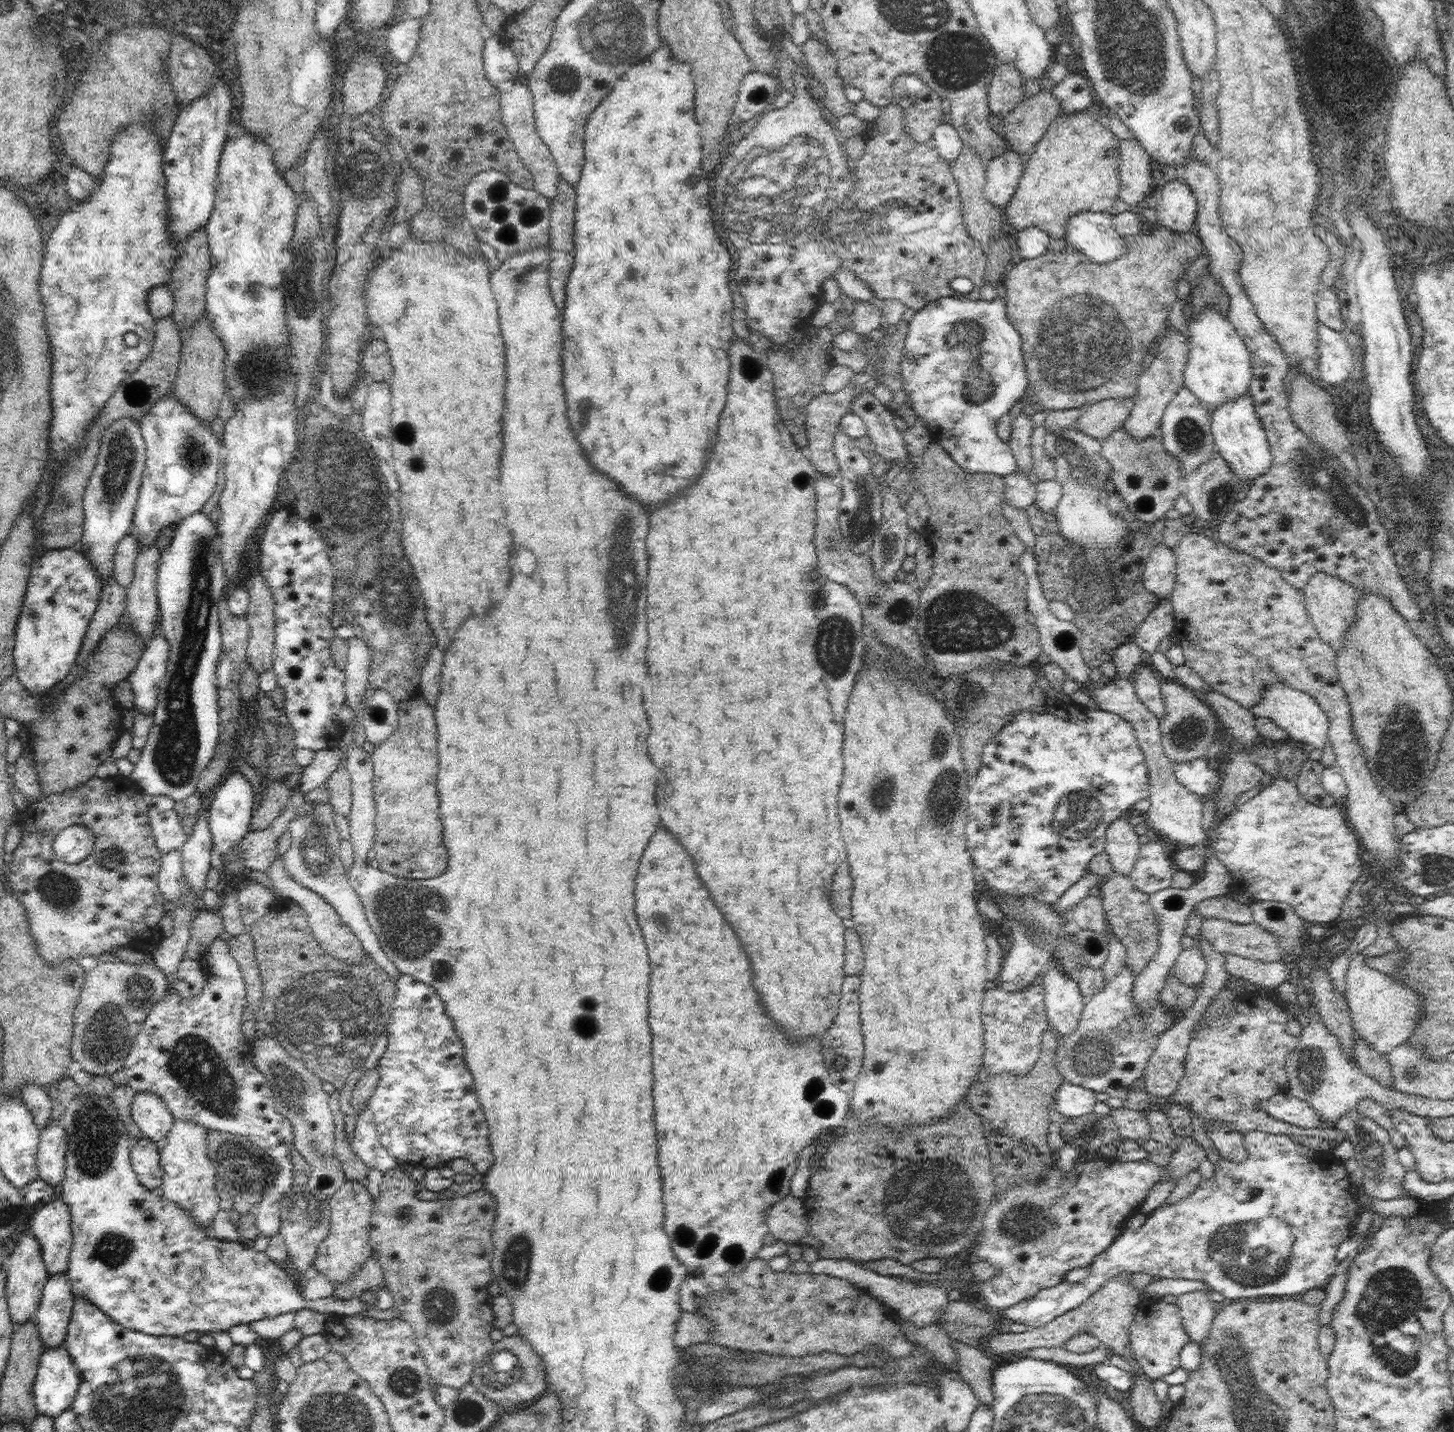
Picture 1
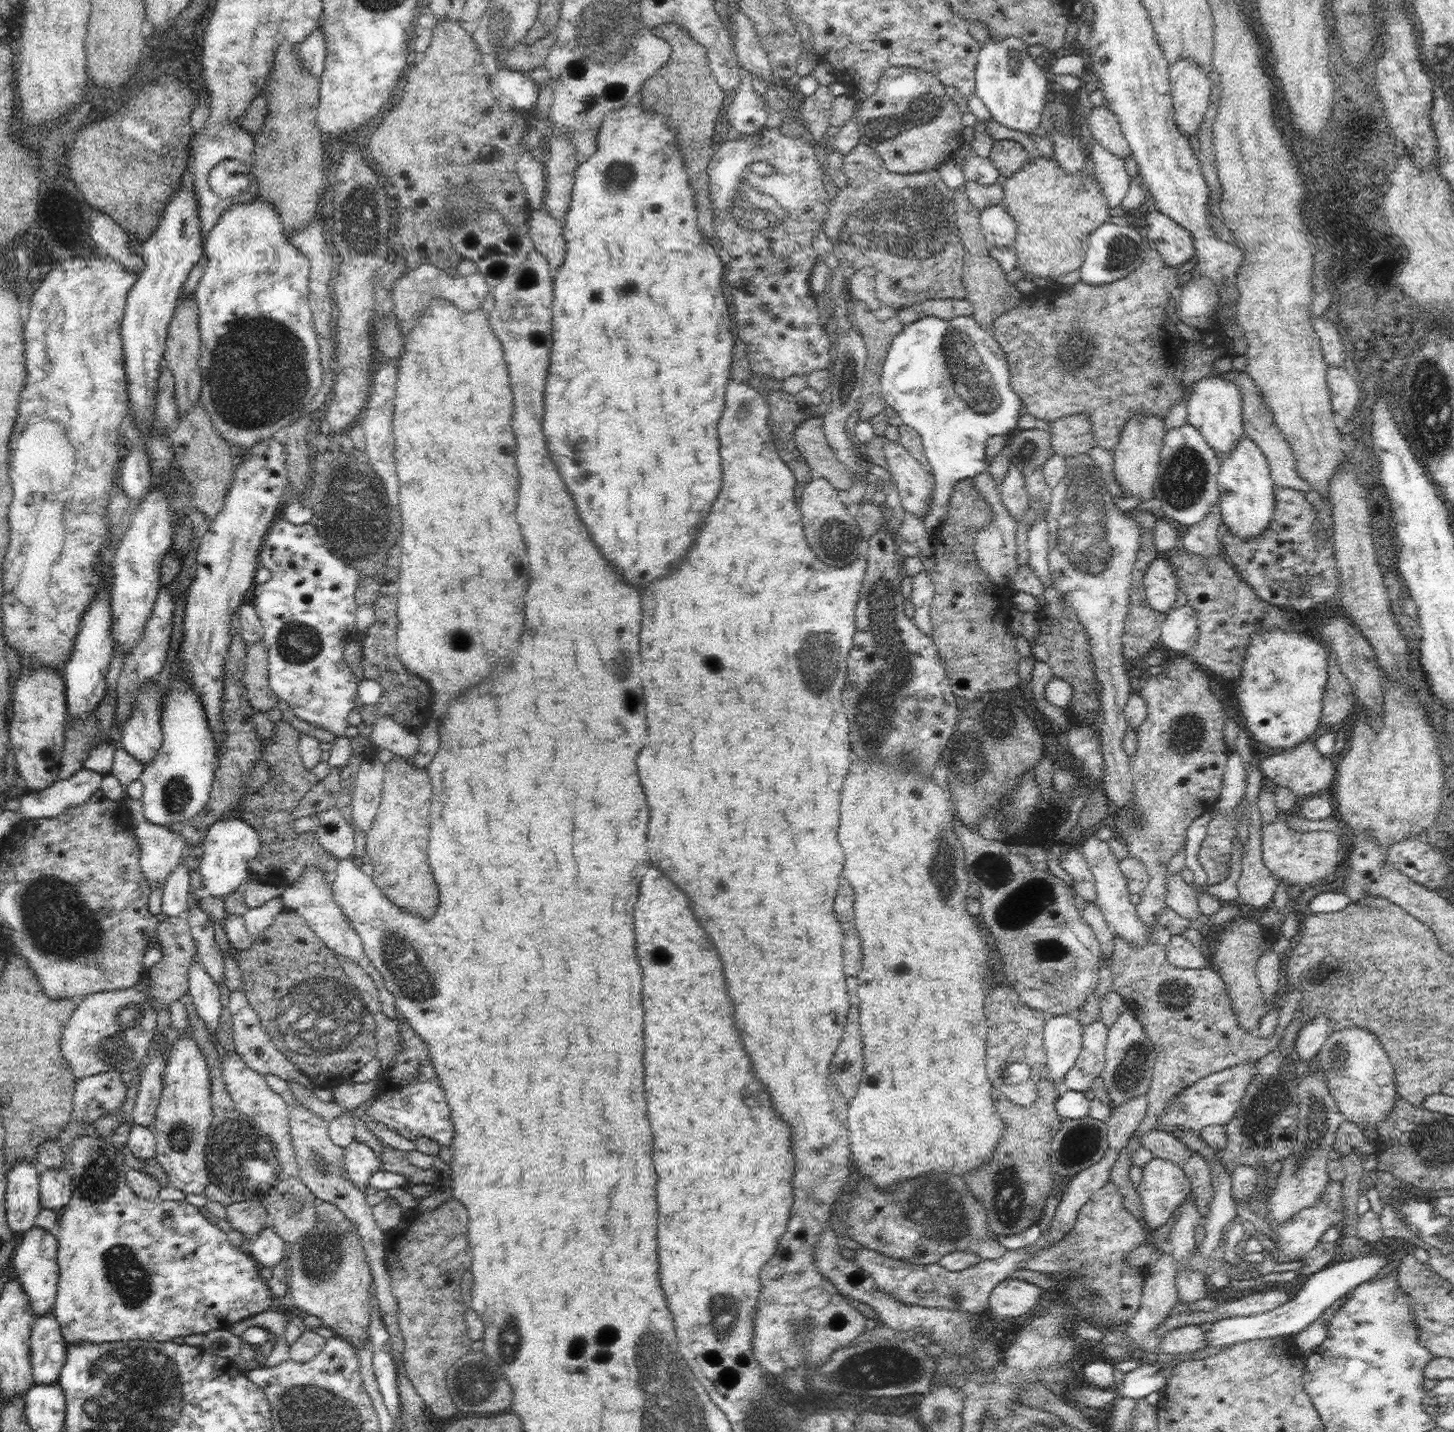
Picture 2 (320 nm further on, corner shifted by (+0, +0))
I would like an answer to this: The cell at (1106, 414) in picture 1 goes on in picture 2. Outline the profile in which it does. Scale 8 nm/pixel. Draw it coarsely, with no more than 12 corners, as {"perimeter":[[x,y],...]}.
{"perimeter":[[1087,414],[1050,423],[1051,447],[1076,457],[1095,446]]}

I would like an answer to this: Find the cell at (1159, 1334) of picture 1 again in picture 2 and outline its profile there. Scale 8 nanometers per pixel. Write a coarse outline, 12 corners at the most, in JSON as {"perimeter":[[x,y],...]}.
{"perimeter":[[1200,1325],[1174,1328],[1161,1340],[1157,1356],[1203,1350]]}

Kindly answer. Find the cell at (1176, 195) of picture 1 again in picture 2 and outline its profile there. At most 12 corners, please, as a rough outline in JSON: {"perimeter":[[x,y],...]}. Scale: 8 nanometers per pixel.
{"perimeter":[[1158,209],[1145,213],[1146,241],[1166,266],[1195,256],[1194,237]]}

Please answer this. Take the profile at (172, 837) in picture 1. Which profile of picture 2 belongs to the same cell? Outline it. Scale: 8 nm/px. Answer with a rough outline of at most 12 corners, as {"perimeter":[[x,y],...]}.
{"perimeter":[[185,862],[163,885],[161,912],[189,910],[191,874]]}

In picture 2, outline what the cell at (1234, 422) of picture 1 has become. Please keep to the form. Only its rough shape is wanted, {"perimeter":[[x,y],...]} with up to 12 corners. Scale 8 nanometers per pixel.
{"perimeter":[[1243,436],[1219,459],[1223,524],[1252,539],[1273,520],[1267,458]]}

